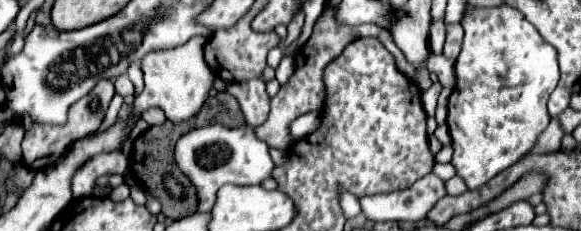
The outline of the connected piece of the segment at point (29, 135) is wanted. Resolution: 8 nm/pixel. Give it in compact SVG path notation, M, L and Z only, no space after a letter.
M100 80L92 88L92 92L88 92L86 96L82 96L78 102L74 102L70 106L66 124L54 126L54 124L36 124L36 122L32 122L30 128L24 132L24 140L22 140L22 160L24 160L24 164L34 168L34 170L44 170L50 164L54 164L54 160L64 154L64 148L68 148L70 144L74 144L76 140L84 138L86 134L94 132L100 126L112 96L114 96L112 82L110 80Z

